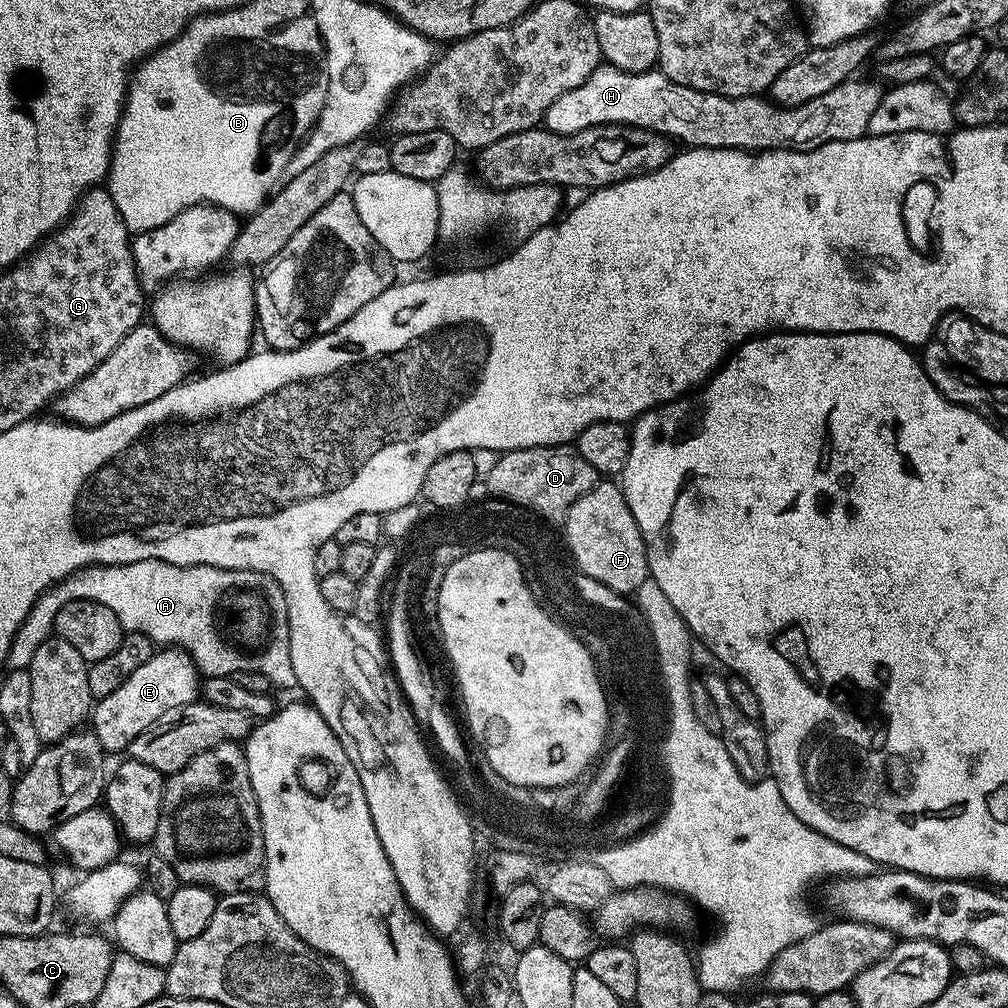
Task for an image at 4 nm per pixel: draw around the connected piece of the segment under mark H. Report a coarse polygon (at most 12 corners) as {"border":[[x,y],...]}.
{"border":[[593,70],[542,124],[629,124],[693,148],[856,140],[884,96],[853,78],[802,105],[659,70]]}

